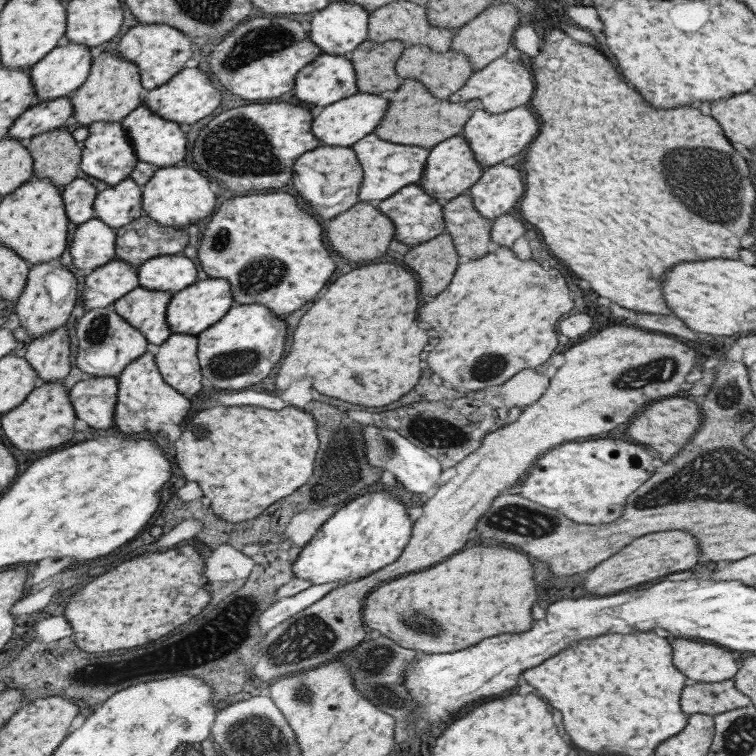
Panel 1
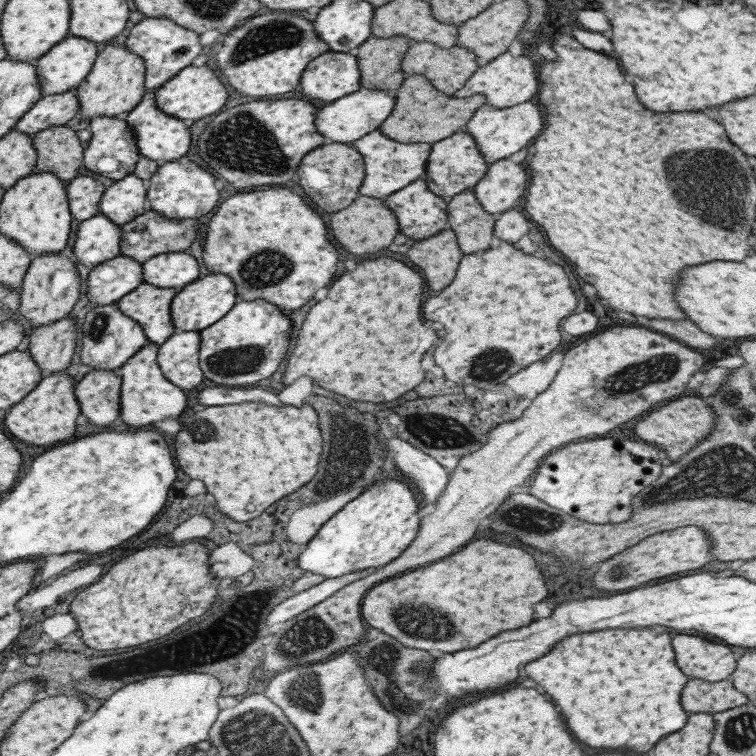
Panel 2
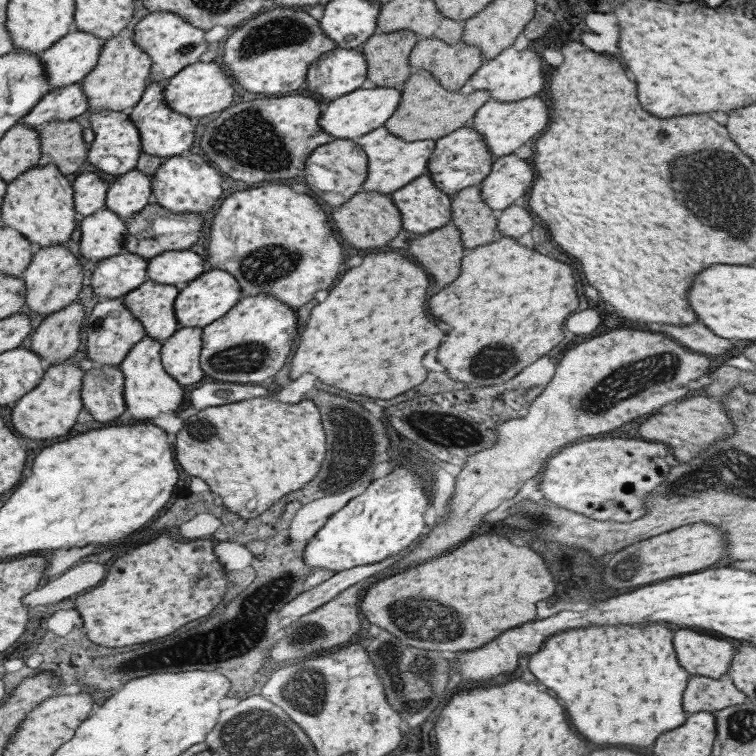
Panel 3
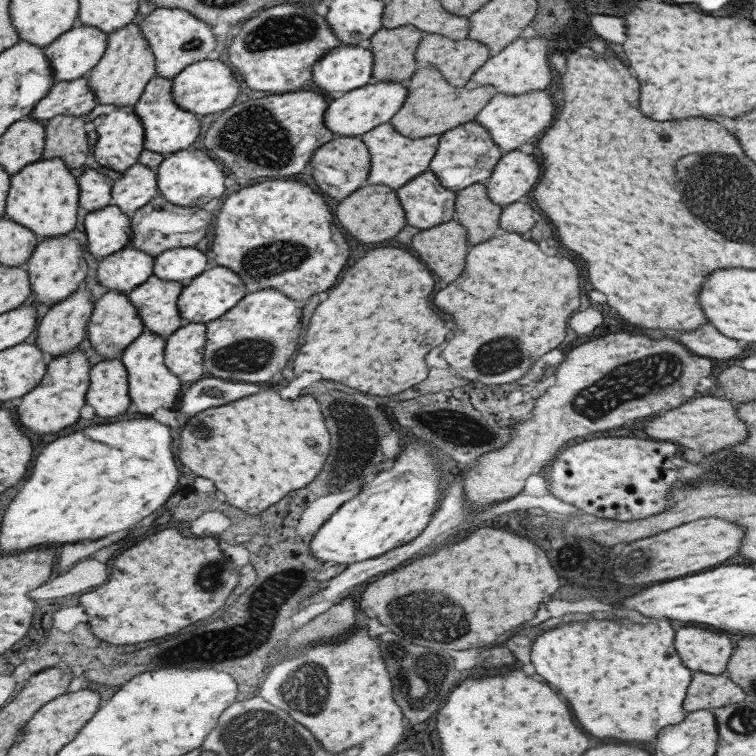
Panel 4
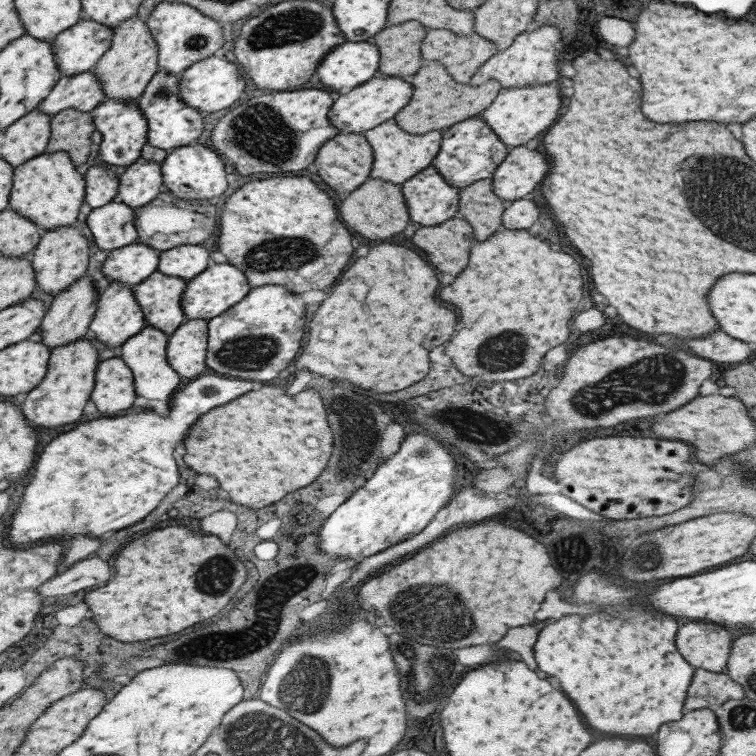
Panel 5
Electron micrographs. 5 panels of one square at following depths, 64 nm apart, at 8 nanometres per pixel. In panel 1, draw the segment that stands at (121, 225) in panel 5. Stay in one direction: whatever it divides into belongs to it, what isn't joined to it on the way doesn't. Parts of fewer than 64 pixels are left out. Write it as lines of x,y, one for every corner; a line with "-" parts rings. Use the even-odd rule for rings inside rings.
97,217
78,224
69,244
73,266
90,272
115,259
115,231

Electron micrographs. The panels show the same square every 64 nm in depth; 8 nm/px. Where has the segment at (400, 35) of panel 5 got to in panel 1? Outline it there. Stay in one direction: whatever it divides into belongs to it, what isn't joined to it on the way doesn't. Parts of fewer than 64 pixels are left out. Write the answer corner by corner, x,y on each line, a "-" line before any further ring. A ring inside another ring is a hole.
395,39
379,43
365,40
348,53
347,59
351,61
353,71
355,71
357,92
373,95
384,95
393,92
403,81
403,79
395,73
395,62
397,58
401,56
403,49
403,43

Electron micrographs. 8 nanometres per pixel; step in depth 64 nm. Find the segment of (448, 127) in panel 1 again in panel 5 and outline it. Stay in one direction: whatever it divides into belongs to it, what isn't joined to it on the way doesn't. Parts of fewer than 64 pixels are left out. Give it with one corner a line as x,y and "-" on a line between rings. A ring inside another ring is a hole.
435,60
424,63
415,74
408,76
408,81
412,88
411,99
395,114
394,120
403,131
413,135
431,130
445,130
466,118
479,115
491,105
502,89
499,81
495,79
489,79
479,86
459,83
447,73
447,69
439,61

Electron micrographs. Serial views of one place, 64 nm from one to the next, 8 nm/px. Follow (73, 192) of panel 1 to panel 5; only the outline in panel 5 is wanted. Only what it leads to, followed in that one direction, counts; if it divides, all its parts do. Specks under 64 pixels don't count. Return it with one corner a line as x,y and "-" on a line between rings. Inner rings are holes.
97,163
89,167
83,174
85,179
83,191
83,202
86,202
91,209
103,206
117,194
119,179
115,176
115,170
107,163

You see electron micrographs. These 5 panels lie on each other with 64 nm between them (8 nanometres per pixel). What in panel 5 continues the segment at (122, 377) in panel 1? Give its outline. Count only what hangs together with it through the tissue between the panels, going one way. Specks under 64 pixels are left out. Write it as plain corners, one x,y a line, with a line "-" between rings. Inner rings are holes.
143,324
141,330
134,334
117,351
117,356
125,361
133,377
133,387
135,387
135,396
143,396
148,399
161,400
169,404
173,392
177,390
179,376
175,371
169,368
167,363
165,347
168,335
151,325

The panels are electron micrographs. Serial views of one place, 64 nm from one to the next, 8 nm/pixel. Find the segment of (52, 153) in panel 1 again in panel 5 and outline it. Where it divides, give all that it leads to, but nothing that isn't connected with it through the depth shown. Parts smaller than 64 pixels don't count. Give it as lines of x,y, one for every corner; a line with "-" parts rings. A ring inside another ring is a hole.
67,108
53,115
45,153
65,151
73,165
85,163
91,152
91,132
95,130
91,113

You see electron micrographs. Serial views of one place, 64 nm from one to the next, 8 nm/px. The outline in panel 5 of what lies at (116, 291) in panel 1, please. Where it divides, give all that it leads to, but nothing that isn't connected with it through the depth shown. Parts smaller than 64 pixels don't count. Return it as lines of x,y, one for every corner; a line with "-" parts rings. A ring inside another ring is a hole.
139,242
113,249
101,264
101,272
110,279
123,285
138,285
152,272
159,262
159,251

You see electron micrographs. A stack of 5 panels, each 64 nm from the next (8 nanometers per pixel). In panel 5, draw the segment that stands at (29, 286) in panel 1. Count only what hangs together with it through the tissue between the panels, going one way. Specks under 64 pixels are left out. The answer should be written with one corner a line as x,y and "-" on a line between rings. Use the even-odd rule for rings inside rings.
70,224
69,226
59,226
54,230
41,232
40,240
25,256
25,259
31,263
31,269
33,269
35,286
52,296
63,292
73,281
77,281
79,277
85,275
87,264
89,264
87,261
89,252
87,250
89,250
87,239

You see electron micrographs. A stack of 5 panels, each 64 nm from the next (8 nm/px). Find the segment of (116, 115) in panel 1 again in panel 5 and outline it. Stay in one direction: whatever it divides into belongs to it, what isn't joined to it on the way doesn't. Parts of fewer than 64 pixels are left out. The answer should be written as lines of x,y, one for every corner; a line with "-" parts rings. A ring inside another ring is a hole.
137,14
119,22
119,25
115,26
112,31
111,42
99,61
95,63
93,73
99,81
99,85
103,85
105,98
135,103
151,77
159,69
157,45
149,33
149,27
145,25
145,21
141,17
137,17

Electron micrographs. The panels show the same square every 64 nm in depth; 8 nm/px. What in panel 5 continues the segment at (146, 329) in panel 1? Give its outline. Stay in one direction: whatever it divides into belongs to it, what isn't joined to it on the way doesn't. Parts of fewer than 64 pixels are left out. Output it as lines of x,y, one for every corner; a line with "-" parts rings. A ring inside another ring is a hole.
157,270
138,285
133,285
133,297
143,313
145,324
166,335
181,325
187,319
179,303
185,286
183,279
167,276

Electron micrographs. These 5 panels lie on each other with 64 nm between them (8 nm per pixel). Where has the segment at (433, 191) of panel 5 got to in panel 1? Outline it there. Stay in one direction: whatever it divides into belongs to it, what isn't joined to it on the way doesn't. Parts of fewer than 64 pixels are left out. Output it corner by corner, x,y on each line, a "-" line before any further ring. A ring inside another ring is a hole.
413,183
403,186
395,194
376,203
379,211
391,219
394,226
393,238
409,246
431,240
431,238
444,232
441,203
432,199
417,185

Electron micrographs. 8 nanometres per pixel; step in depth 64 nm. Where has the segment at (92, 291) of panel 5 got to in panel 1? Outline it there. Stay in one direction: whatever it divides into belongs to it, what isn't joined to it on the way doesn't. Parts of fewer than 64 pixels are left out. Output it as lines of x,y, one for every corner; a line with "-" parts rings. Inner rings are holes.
61,325
39,337
33,337
23,357
42,382
62,381
71,366
71,340
67,326

